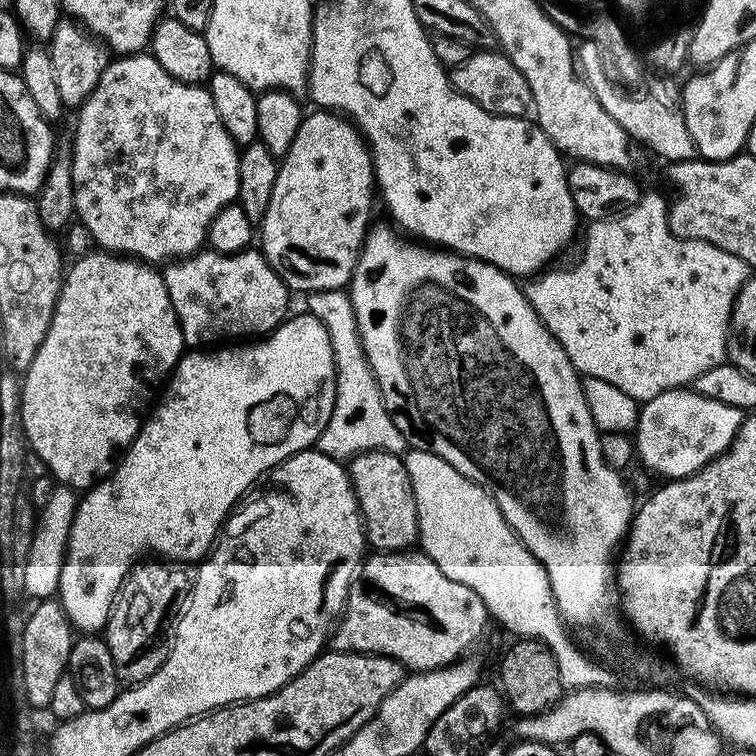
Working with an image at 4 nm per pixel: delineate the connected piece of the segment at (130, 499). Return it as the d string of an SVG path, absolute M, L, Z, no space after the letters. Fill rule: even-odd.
M315 314L303 315L285 319L283 323L277 325L263 338L257 339L255 341L257 344L240 342L235 345L237 348L220 346L215 350L188 350L181 356L163 389L163 392L165 391L164 401L160 405L158 405L159 403L155 405L155 408L157 407L156 413L149 420L147 417L140 433L128 445L122 459L113 467L110 475L93 484L79 497L76 513L73 514L72 525L69 527L67 552L64 555L64 565L61 568L58 591L59 602L66 610L68 621L72 623L73 629L84 634L96 634L107 625L116 591L119 590L121 582L127 578L137 561L143 557L140 556L143 552L153 552L156 555L153 557L167 558L172 562L184 562L180 560L203 561L211 553L221 533L222 525L232 510L236 508L238 501L252 488L250 487L251 484L260 475L261 479L265 474L271 472L273 467L283 462L287 456L291 456L294 452L304 452L319 441L326 422L330 422L330 414L334 410L334 402L336 401L336 359L334 358L328 327L323 320Z

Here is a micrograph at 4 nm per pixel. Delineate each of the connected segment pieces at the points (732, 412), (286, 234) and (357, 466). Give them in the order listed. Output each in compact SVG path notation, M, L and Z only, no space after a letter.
M691 387L666 390L639 405L634 429L635 455L646 467L668 480L681 480L700 472L716 456L732 447L742 426L745 409L706 398Z
M312 110L312 113L305 115L300 121L298 130L290 142L287 152L283 153L276 170L276 181L274 182L274 194L270 194L270 206L266 206L266 214L258 224L258 244L262 249L268 264L280 276L282 282L293 293L304 292L334 292L347 289L352 283L352 271L356 268L356 260L360 256L360 247L364 245L364 237L368 234L372 216L372 196L374 200L374 185L376 173L372 167L372 154L368 151L367 143L360 134L359 128L351 120L343 115L327 110Z
M362 452L351 457L347 470L352 479L352 489L360 507L360 515L364 517L367 543L382 552L411 549L419 541L420 531L414 490L403 459L394 452Z

